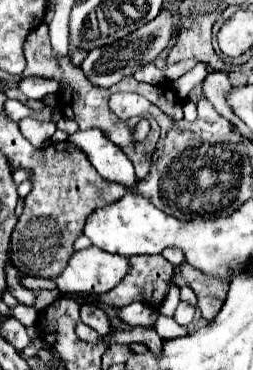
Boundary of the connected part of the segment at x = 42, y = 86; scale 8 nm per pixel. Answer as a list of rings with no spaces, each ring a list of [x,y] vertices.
[[[31,76],[31,78],[23,78],[19,82],[19,90],[31,98],[31,100],[41,100],[43,96],[47,94],[59,94],[59,84],[55,80],[47,80],[47,78],[37,78],[37,76]]]

